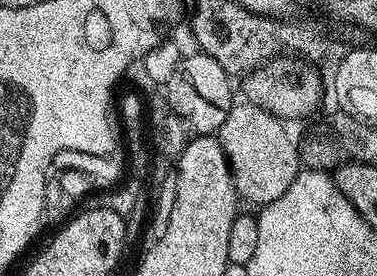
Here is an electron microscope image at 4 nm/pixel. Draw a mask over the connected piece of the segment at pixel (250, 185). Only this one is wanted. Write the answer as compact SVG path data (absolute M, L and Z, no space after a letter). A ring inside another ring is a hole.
M248 103L234 104L223 119L223 127L215 136L220 141L229 169L233 173L233 185L238 194L256 207L270 205L302 172L301 151L298 138L289 134L290 126L281 118L271 115L266 109Z

